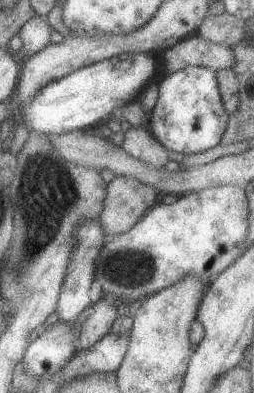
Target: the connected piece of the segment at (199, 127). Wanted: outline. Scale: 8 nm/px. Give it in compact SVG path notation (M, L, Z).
M187 66L176 72L163 73L159 79L159 99L150 115L150 132L169 151L180 153L201 153L221 144L227 131L230 115L225 109L219 89L217 72L205 66Z

